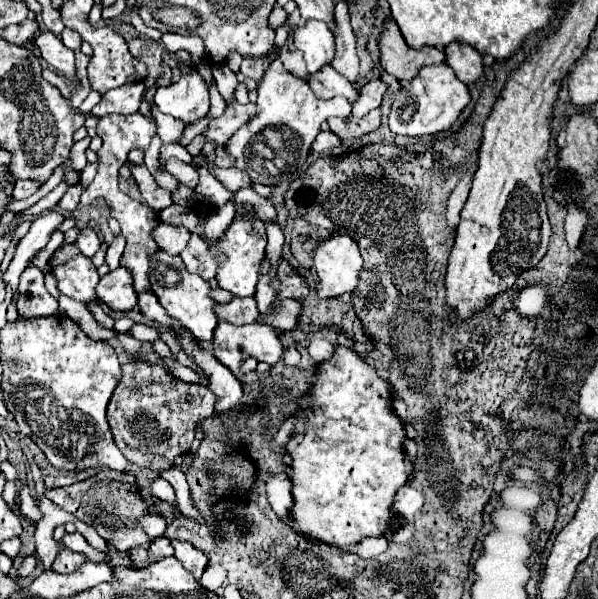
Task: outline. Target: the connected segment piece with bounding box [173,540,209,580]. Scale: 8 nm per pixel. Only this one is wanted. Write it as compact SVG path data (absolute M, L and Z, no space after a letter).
M173 540L173 548L175 548L175 558L181 560L181 564L199 580L209 562L207 556L187 540Z

